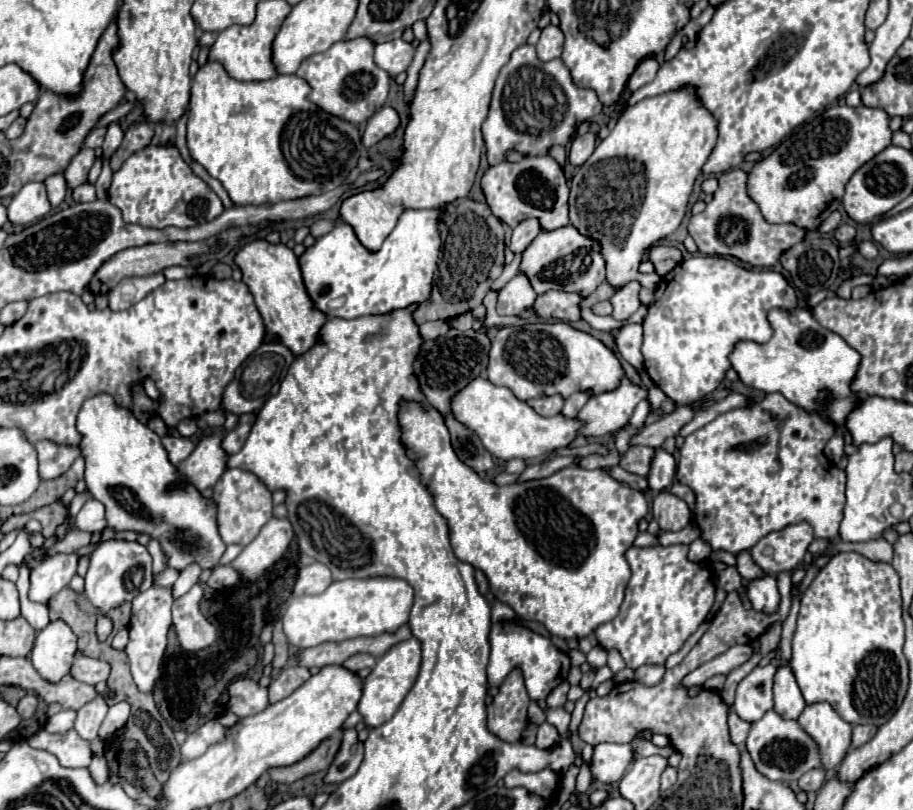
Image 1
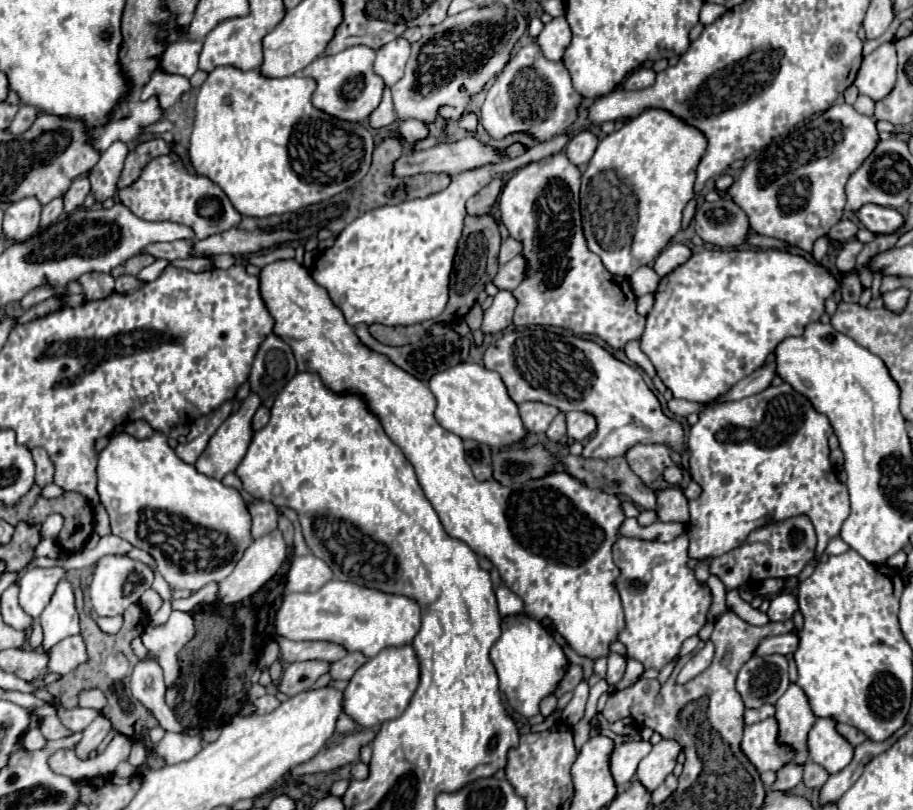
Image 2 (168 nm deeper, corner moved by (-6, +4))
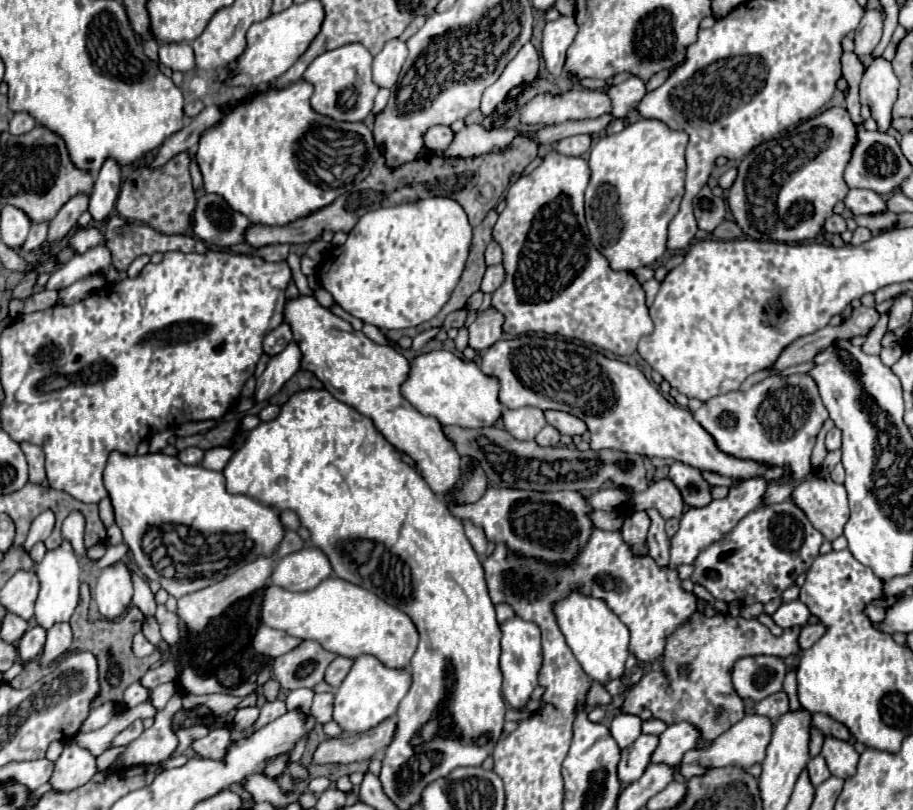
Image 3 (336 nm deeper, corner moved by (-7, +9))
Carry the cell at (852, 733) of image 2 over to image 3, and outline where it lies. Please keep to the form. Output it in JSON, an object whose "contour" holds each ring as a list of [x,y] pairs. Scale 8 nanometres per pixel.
{"contour":[[[811,714],[811,724],[813,724],[815,728],[819,728],[825,736],[839,738],[839,740],[849,740],[849,738],[851,738],[849,730],[847,730],[843,724],[839,724],[839,722],[835,722],[833,718],[829,718],[827,714]]]}

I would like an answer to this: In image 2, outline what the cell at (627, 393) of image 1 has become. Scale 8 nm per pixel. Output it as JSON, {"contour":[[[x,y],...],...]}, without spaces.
{"contour":[[[570,411],[568,413],[568,437],[576,441],[584,441],[596,431],[596,417],[584,411]]]}

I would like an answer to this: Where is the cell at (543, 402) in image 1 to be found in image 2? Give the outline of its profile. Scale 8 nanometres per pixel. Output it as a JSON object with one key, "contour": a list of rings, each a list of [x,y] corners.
{"contour":[[[526,401],[520,405],[520,417],[524,419],[524,427],[530,433],[544,433],[552,419],[558,415],[558,409],[540,401]]]}

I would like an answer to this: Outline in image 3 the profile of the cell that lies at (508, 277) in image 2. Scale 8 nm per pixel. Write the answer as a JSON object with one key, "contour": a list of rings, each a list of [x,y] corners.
{"contour":[[[501,264],[489,266],[487,272],[485,272],[485,276],[483,276],[483,280],[481,280],[481,292],[489,292],[491,294],[493,290],[497,290],[501,286],[503,280],[505,280],[503,266]]]}

